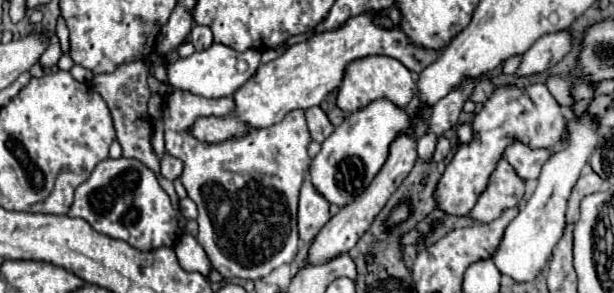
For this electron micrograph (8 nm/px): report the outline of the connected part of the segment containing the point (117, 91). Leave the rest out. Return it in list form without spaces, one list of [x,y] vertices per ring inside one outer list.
[[[133,61],[129,65],[119,65],[113,73],[95,75],[93,77],[93,89],[97,89],[97,93],[107,101],[107,105],[111,109],[115,131],[117,131],[117,141],[123,147],[123,157],[139,159],[149,169],[153,169],[155,175],[161,181],[161,187],[171,197],[171,201],[177,209],[179,197],[173,189],[173,183],[159,175],[159,161],[157,161],[153,149],[151,149],[151,119],[149,119],[149,113],[147,113],[147,101],[151,97],[151,89],[147,85],[147,73],[149,73],[149,63],[147,61]]]

